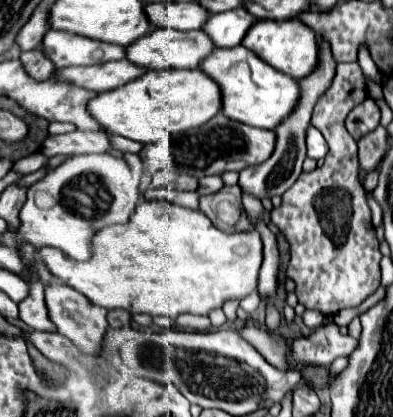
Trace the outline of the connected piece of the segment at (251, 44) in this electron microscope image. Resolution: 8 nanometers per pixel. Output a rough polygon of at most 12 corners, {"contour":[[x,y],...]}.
{"contour":[[258,20],[244,48],[304,78],[318,64],[316,32],[300,20]]}

